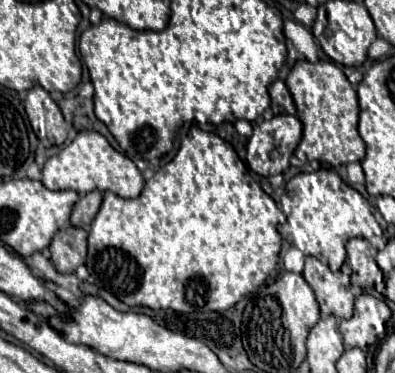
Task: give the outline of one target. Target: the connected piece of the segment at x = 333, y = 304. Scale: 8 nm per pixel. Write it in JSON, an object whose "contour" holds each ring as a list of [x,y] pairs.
{"contour":[[[306,257],[306,269],[302,275],[316,293],[324,317],[334,315],[338,319],[348,319],[353,316],[355,296],[350,291],[351,274],[352,270],[346,263],[333,272],[316,257]]]}

